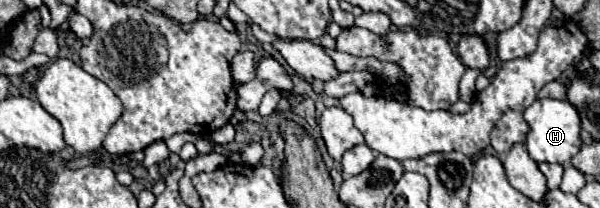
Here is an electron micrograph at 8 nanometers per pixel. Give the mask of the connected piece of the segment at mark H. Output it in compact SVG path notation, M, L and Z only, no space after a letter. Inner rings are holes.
M536 99L526 111L524 111L524 119L530 127L528 135L526 135L526 149L528 155L536 161L548 161L548 163L568 163L578 151L580 151L580 117L578 111L574 109L574 105L570 105L568 101L558 101L558 99Z

